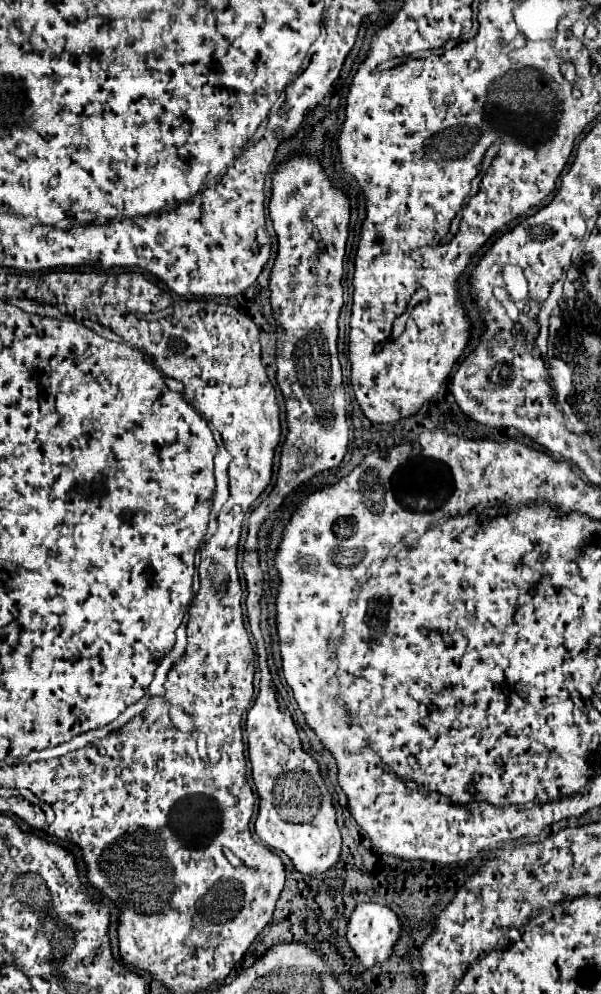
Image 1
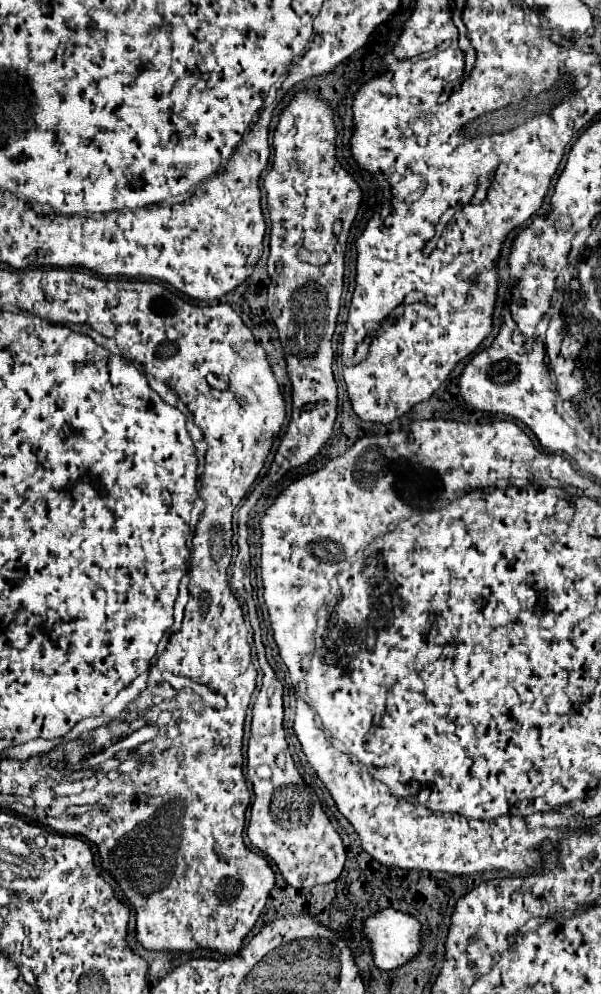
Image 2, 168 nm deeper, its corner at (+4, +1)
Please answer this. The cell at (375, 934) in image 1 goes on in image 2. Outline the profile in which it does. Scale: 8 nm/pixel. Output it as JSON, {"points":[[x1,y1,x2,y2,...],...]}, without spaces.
{"points":[[383,909,365,919,363,937,371,943,371,955,373,955,375,965,379,969,389,971,389,969,401,967,405,961,417,955,421,947,421,923,407,913,401,913,395,909]]}

